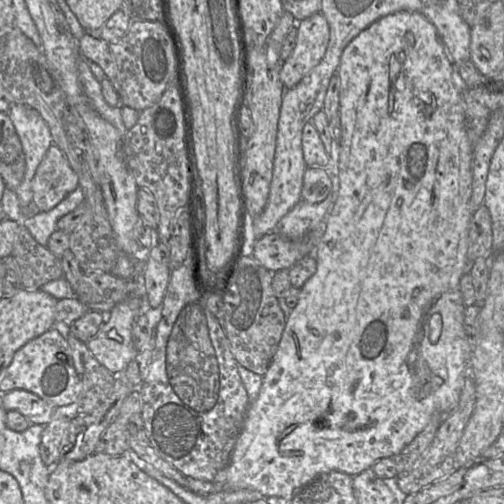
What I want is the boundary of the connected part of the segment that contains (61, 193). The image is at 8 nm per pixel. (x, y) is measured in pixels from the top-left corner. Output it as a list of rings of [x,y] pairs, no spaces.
[[[52,145],[32,180],[33,204],[38,211],[49,211],[77,188],[77,174],[62,151]]]

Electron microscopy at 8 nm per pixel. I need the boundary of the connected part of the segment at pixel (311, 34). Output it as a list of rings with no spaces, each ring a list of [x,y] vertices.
[[[321,12],[297,21],[295,48],[282,62],[279,70],[279,78],[285,89],[296,86],[320,63],[327,50],[329,39],[329,24]]]

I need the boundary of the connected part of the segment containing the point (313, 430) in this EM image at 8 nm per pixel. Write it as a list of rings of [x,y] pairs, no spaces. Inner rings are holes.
[[[409,10],[380,18],[345,47],[337,70],[342,129],[338,161],[339,191],[324,221],[322,237],[314,250],[317,270],[300,288],[299,301],[287,317],[276,353],[263,376],[260,393],[247,410],[229,463],[213,480],[215,484],[234,490],[255,490],[265,497],[290,500],[299,490],[324,473],[341,471],[354,477],[372,468],[378,460],[393,457],[412,442],[434,416],[445,416],[457,406],[472,352],[472,343],[464,327],[466,306],[460,280],[465,272],[469,272],[470,265],[468,248],[473,214],[473,153],[462,95],[453,82],[454,64],[446,53],[435,26],[421,13]]]

